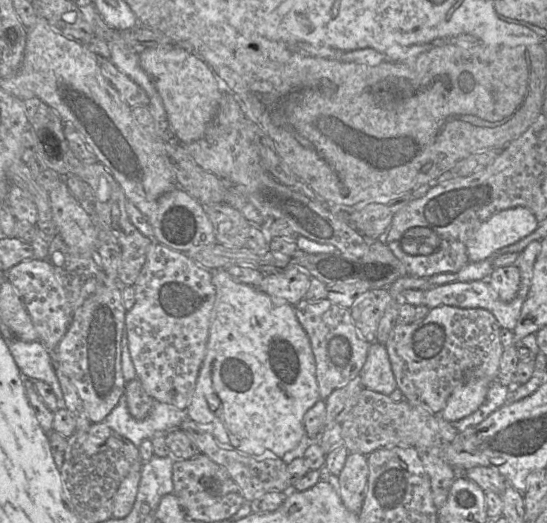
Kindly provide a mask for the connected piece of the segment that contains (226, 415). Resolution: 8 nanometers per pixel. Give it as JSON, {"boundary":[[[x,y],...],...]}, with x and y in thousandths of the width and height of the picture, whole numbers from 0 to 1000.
{"boundary":[[[413,514],[384,518],[389,518],[395,568],[386,598],[378,673],[362,715],[353,759],[342,782],[338,782],[342,795],[378,820],[395,837],[397,845],[411,857],[430,859],[444,870],[463,874],[470,881],[516,878],[525,864],[541,859],[558,836],[556,793],[587,763],[578,725],[578,692],[567,648],[543,610],[536,583],[523,574],[503,572],[475,556],[470,549],[430,537]]]}

